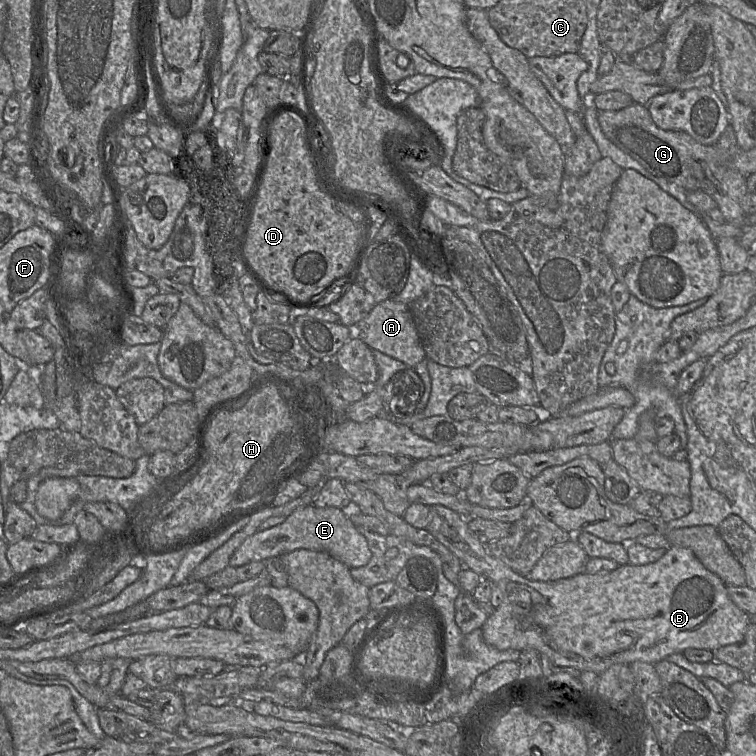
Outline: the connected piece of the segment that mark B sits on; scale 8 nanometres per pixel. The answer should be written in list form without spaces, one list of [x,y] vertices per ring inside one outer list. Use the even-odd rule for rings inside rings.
[[[435,504],[431,505],[431,522],[427,526],[427,530],[461,560],[464,568],[470,568],[481,575],[482,578],[488,578],[499,585],[503,593],[503,602],[488,616],[481,628],[484,641],[498,650],[512,649],[522,651],[534,649],[540,654],[545,654],[557,666],[573,667],[581,671],[592,671],[600,675],[614,664],[630,665],[633,662],[641,661],[655,665],[665,660],[668,656],[683,653],[689,648],[715,651],[721,647],[742,641],[750,624],[750,615],[742,611],[730,600],[727,585],[716,574],[705,568],[688,548],[670,546],[658,561],[646,565],[632,565],[628,563],[620,565],[617,569],[609,572],[598,572],[596,574],[579,573],[569,578],[554,581],[537,581],[531,579],[529,574],[524,575],[514,570],[502,560],[490,554],[487,551],[486,544],[482,543],[470,530],[468,520],[447,506]]]

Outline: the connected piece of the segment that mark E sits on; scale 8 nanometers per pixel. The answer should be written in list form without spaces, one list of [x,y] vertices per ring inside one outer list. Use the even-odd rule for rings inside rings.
[[[311,504],[295,510],[283,523],[258,531],[245,539],[231,556],[229,565],[242,566],[252,561],[267,560],[299,549],[326,552],[348,568],[364,566],[372,556],[366,538],[342,509],[319,508]]]

